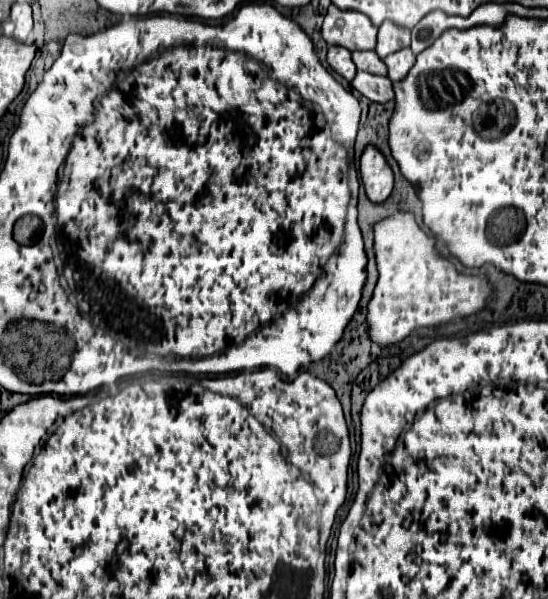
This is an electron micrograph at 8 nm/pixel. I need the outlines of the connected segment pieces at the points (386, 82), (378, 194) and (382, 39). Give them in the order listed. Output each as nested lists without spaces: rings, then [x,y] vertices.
[[[358,71],[354,81],[352,81],[352,87],[360,95],[364,95],[370,101],[376,101],[376,103],[386,103],[386,101],[394,99],[392,81],[388,77],[378,77],[378,75],[370,75],[370,73]]]
[[[366,147],[360,159],[360,175],[364,181],[366,195],[372,203],[382,203],[392,193],[394,173],[388,167],[384,155],[376,147]]]
[[[384,21],[378,31],[378,45],[376,53],[380,59],[384,59],[390,53],[396,53],[398,49],[410,47],[410,29],[400,29],[392,21]]]

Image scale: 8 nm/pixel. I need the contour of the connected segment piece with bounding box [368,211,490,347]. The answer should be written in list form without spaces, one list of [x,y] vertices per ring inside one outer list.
[[[398,211],[376,223],[374,251],[380,277],[368,305],[368,325],[370,339],[382,347],[402,341],[414,329],[434,327],[444,323],[444,319],[450,321],[478,313],[490,297],[486,277],[460,275],[448,259],[436,253],[434,239],[416,225],[412,213]]]

